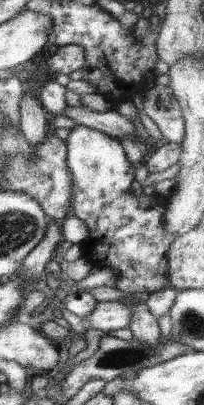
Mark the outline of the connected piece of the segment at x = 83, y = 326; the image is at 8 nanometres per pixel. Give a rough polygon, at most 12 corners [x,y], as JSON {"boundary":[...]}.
{"boundary":[[127,301],[98,302],[85,319],[62,313],[73,333],[130,327]]}

